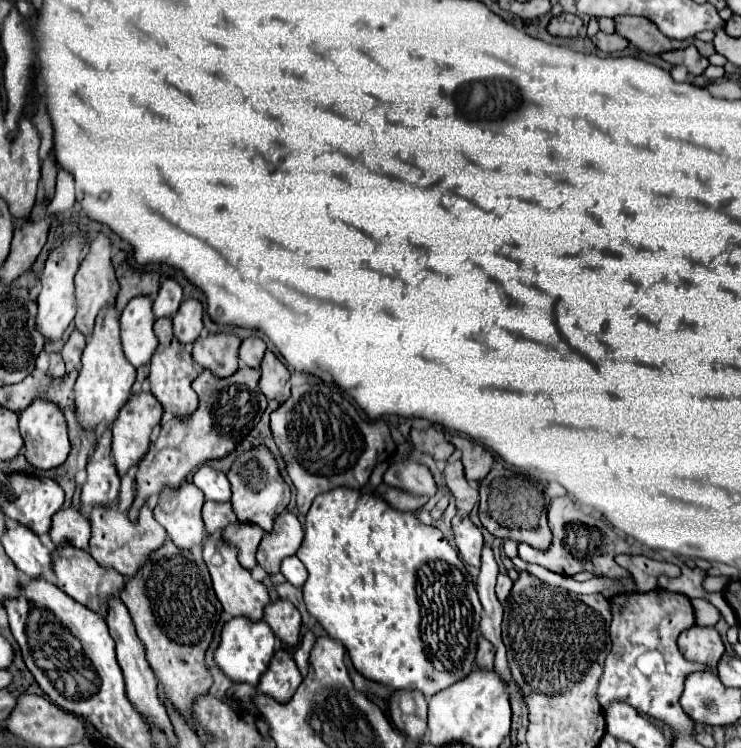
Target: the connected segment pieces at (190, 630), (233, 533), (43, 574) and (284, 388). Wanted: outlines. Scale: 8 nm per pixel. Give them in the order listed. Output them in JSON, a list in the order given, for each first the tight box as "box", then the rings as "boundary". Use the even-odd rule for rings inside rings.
[{"box":[119,540,223,724],"boundary":[[[167,540],[149,556],[147,564],[127,580],[119,598],[133,618],[137,636],[145,644],[147,660],[163,684],[169,704],[193,724],[191,704],[195,702],[195,696],[207,694],[213,684],[203,658],[223,612],[221,602],[213,592],[205,562]]]},{"box":[223,522,265,570],"boundary":[[[239,522],[239,524],[227,526],[223,530],[223,540],[239,550],[239,562],[241,562],[241,566],[247,568],[247,570],[251,570],[253,566],[257,566],[255,552],[257,552],[257,546],[259,546],[263,534],[265,532],[259,526],[247,524],[247,522]]]},{"box":[3,518,55,584],"boundary":[[[7,518],[7,532],[3,536],[3,548],[7,556],[15,562],[15,566],[25,572],[29,580],[43,578],[51,584],[55,584],[53,574],[53,554],[49,548],[45,548],[37,534],[33,534],[29,528],[21,526],[19,522],[13,522]]]},{"box":[259,350,291,404],"boundary":[[[267,350],[261,364],[261,380],[259,380],[259,390],[267,396],[267,400],[277,400],[283,404],[291,396],[289,376],[291,374],[283,366],[283,362],[273,352]]]}]

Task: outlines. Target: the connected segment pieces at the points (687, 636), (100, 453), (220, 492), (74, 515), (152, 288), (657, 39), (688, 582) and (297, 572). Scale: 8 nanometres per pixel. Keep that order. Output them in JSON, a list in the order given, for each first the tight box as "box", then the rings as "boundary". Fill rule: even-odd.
[{"box":[679,626,725,670],"boundary":[[[693,626],[679,634],[679,650],[687,660],[701,662],[715,670],[717,662],[725,652],[725,646],[715,628]]]},{"box":[81,430,119,508],"boundary":[[[111,430],[103,432],[99,444],[87,464],[87,482],[81,488],[81,504],[85,508],[109,506],[117,500],[119,476],[111,456]]]},{"box":[193,466,231,502],"boundary":[[[201,466],[195,472],[193,484],[205,494],[205,500],[229,502],[229,498],[231,498],[231,486],[229,486],[227,476],[223,472],[209,468],[209,466]]]},{"box":[49,508,91,550],"boundary":[[[65,508],[53,516],[53,526],[49,530],[49,536],[55,548],[59,548],[61,544],[71,544],[75,548],[87,550],[91,538],[91,524],[79,510]]]},{"box":[113,254,159,312],"boundary":[[[115,254],[113,260],[117,280],[121,284],[121,292],[117,298],[117,312],[121,312],[127,302],[135,296],[157,296],[159,292],[159,274],[157,272],[147,272],[147,274],[135,274],[135,270],[127,264],[123,254]]]},{"box":[615,16,715,58],"boundary":[[[619,16],[619,18],[615,18],[615,24],[617,24],[617,34],[621,34],[631,44],[635,44],[641,52],[647,52],[647,54],[663,54],[663,52],[669,52],[669,50],[685,48],[689,44],[695,44],[699,48],[699,52],[707,58],[715,52],[711,42],[701,42],[701,40],[695,40],[695,38],[671,40],[671,38],[663,36],[659,32],[659,28],[643,16]]]},{"box":[659,562,709,598],"boundary":[[[683,562],[679,564],[679,568],[681,568],[681,576],[677,576],[677,578],[661,576],[659,586],[665,590],[671,590],[671,592],[685,594],[689,598],[707,598],[709,592],[703,588],[703,578],[707,576],[707,572],[701,568],[691,570]]]},{"box":[281,556,307,588],"boundary":[[[291,556],[291,558],[283,560],[281,574],[287,578],[287,582],[291,582],[297,588],[301,588],[305,584],[305,580],[307,580],[307,570],[305,570],[303,562],[297,556]]]}]

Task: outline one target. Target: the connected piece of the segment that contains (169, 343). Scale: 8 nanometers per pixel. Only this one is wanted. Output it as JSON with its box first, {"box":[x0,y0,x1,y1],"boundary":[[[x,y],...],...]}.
{"box":[149,318,197,420],"boundary":[[[159,318],[155,322],[155,336],[159,338],[159,346],[151,358],[151,372],[149,372],[149,384],[151,384],[151,394],[161,402],[163,410],[171,412],[175,418],[185,420],[187,416],[191,416],[197,406],[197,394],[191,390],[191,382],[197,378],[197,368],[195,362],[191,358],[191,354],[187,352],[187,348],[183,344],[179,344],[179,340],[175,340],[173,336],[173,326],[171,326],[171,318]]]}

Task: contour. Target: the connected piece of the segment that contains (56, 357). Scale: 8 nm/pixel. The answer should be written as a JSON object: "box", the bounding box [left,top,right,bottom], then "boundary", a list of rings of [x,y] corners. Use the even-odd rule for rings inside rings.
{"box":[47,352,65,378],"boundary":[[[53,352],[53,354],[51,354],[51,366],[49,366],[47,374],[49,374],[51,378],[61,378],[61,376],[65,374],[63,358],[61,358],[61,354],[59,354],[59,352]]]}

